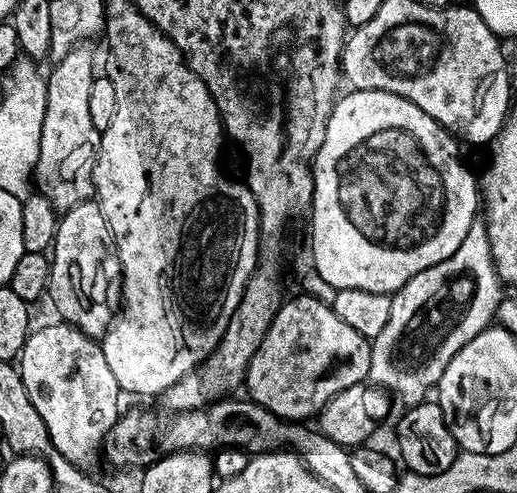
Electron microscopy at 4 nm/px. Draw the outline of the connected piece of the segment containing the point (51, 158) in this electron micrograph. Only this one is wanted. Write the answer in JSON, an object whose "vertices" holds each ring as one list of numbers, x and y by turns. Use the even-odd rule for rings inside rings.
{"vertices":[[82,44,71,48,67,56,56,59,53,71,47,74,47,112,43,112,43,132,39,136,39,160,33,170,36,189,58,212,75,208,75,204,83,204,94,197,93,166,97,162,97,145,101,142,101,131,95,128,89,111,91,84,95,77,93,71,92,45]]}

